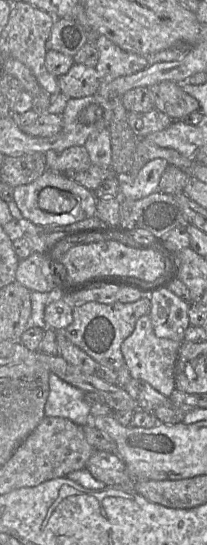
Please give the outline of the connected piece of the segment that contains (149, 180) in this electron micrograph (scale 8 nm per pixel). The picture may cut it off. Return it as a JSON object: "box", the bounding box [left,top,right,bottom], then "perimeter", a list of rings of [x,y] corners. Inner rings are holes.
{"box":[120,158,169,200],"perimeter":[[[162,158],[149,161],[132,183],[120,183],[120,198],[139,200],[157,192],[161,176],[168,165],[169,163]]]}

